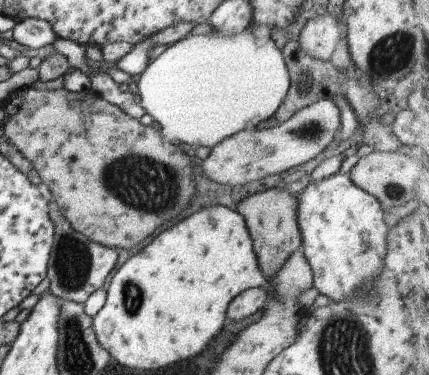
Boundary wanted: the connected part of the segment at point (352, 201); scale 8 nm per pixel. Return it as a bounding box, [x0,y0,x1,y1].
[296,173,387,302]

